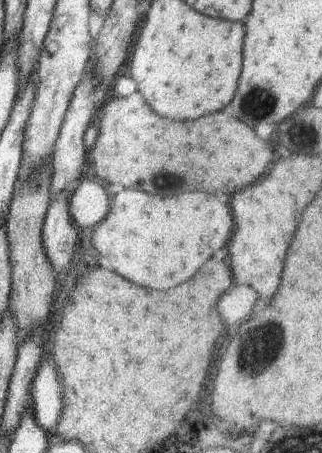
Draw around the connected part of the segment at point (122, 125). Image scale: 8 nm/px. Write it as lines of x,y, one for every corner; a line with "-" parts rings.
138,91
105,100
95,123
98,135
89,155
92,155
96,175
106,185
116,183
160,197
196,189
222,193
254,183
268,173
268,165
272,163
270,145
260,141
260,137
234,115
216,111
196,121
172,121
154,113

